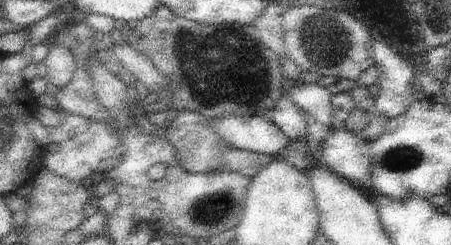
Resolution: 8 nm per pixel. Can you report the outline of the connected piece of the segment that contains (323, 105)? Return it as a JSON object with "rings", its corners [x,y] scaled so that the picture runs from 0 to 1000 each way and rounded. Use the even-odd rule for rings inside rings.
{"rings":[[[656,327],[634,384],[678,457],[683,498],[736,531],[736,384],[723,359]]]}

